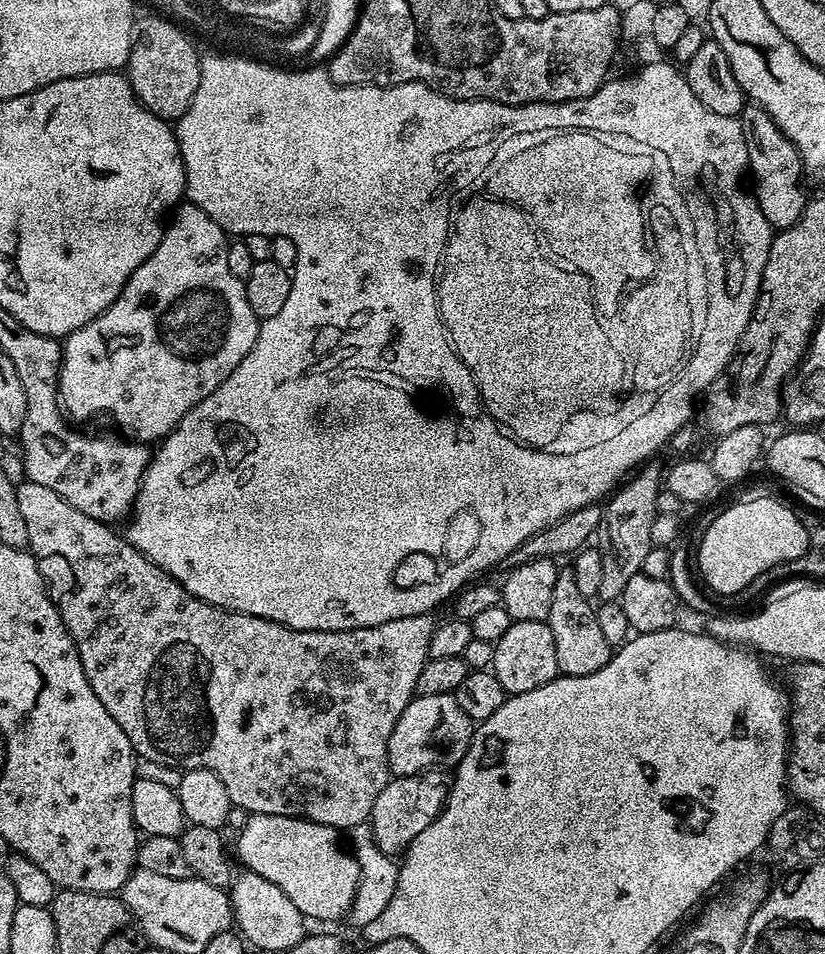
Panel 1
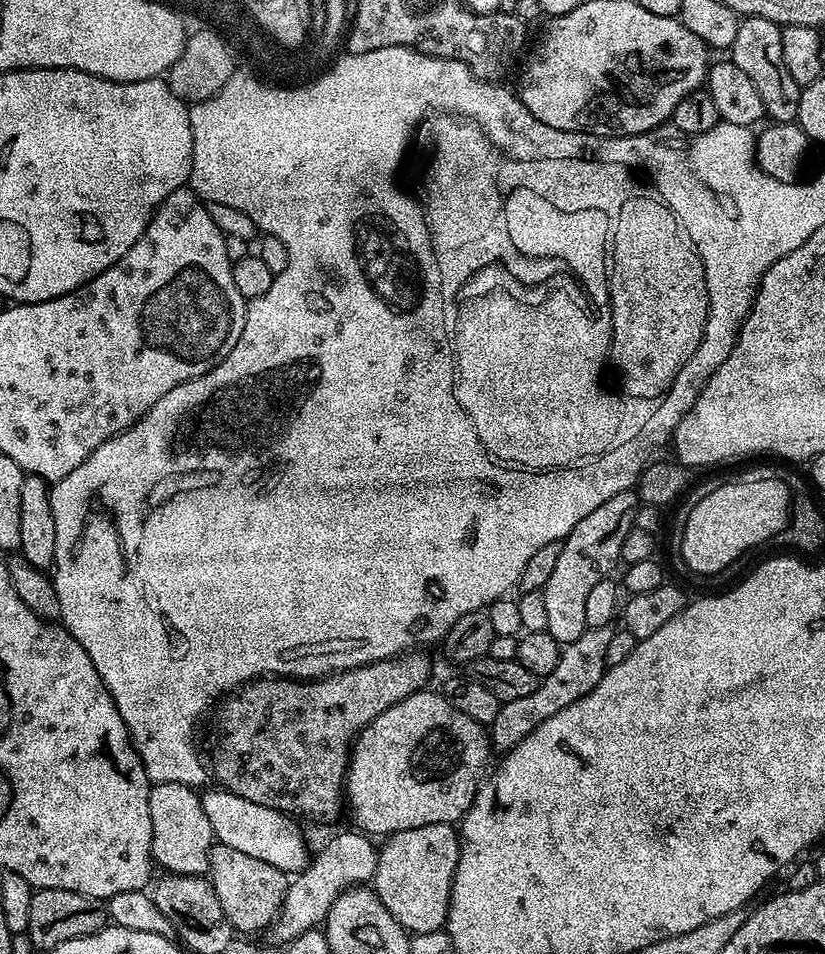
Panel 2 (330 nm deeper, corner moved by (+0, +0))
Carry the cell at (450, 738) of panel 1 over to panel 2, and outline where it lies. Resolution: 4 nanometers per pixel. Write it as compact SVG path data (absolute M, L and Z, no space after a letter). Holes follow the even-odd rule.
M425 690L410 694L410 698L402 698L390 710L382 710L374 722L370 722L360 731L356 737L352 754L348 758L348 774L346 777L346 808L352 811L352 820L357 829L365 834L371 834L373 837L387 838L393 836L396 832L402 830L414 830L418 826L434 826L435 824L455 825L464 819L464 815L470 810L472 800L476 796L476 790L480 786L482 777L485 775L488 764L488 752L490 753L490 736L486 731L485 725L474 722L474 718L466 718L462 710L454 710L450 702L439 691Z

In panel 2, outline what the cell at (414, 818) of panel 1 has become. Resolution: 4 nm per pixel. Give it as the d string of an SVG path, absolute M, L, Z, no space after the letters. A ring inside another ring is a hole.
M435 824L396 832L379 845L374 891L405 932L438 932L447 925L452 883L460 857L460 837L453 825Z

